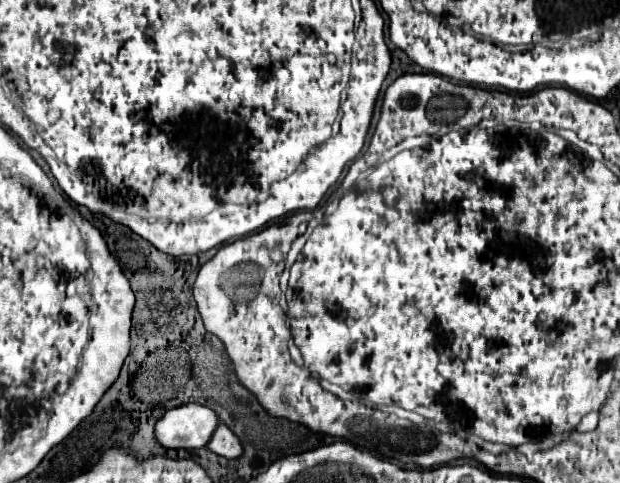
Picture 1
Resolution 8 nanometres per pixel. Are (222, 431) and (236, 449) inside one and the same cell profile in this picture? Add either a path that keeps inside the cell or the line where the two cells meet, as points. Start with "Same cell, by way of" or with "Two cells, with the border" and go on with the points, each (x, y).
Same cell, by way of (232, 440)

